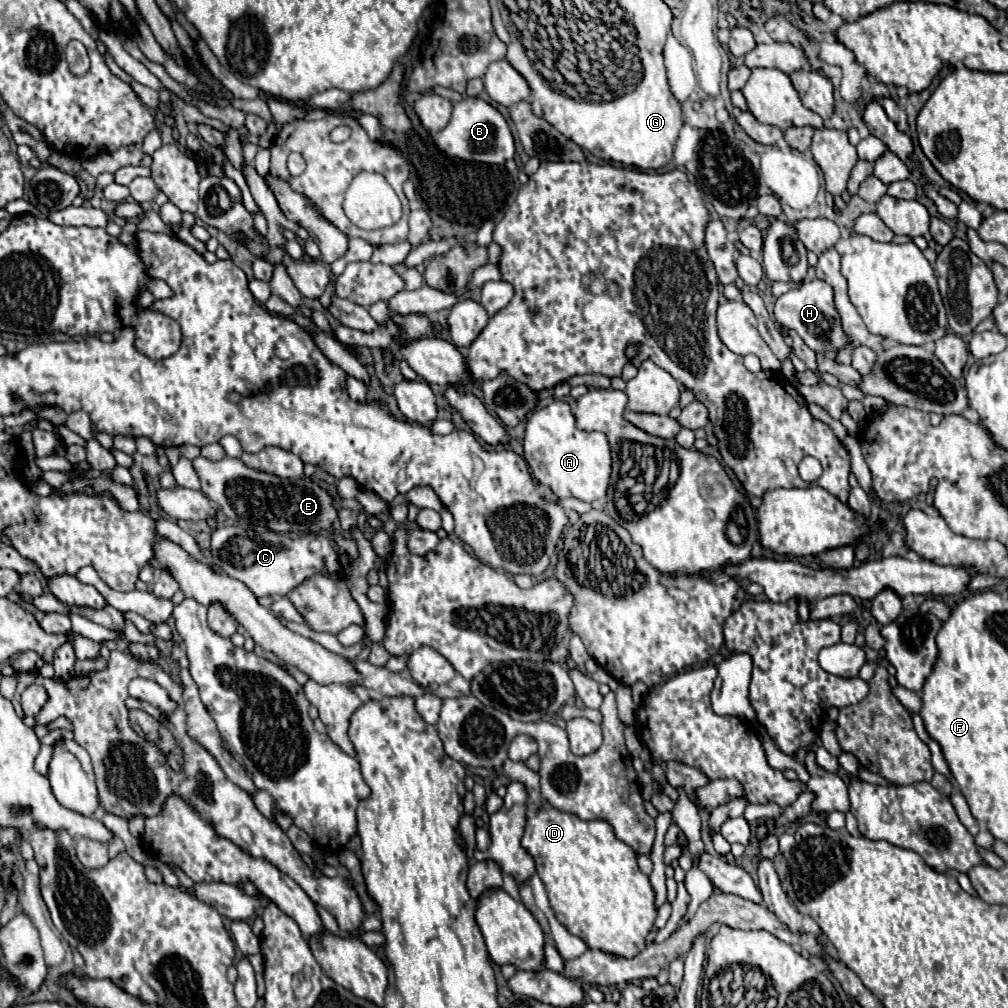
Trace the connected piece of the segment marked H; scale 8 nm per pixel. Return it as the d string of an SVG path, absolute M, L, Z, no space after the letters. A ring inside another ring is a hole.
M812 280L812 282L804 282L798 288L788 290L786 294L782 294L776 300L774 306L774 316L780 322L780 326L784 328L792 328L800 334L800 338L818 354L836 354L846 342L846 334L842 332L842 324L840 324L840 316L834 308L834 290L830 284L826 284L824 280Z

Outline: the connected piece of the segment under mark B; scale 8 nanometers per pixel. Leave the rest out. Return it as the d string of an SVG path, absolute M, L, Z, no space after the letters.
M474 96L464 98L458 104L454 104L450 124L434 134L436 146L452 158L468 160L468 162L486 162L486 164L504 164L506 160L514 158L514 138L510 132L508 122L504 116L486 100Z

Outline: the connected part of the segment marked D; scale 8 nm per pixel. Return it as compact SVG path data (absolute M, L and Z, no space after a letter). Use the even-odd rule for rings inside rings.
M542 808L534 818L528 818L522 836L522 846L532 854L536 872L546 884L550 906L560 924L564 924L574 936L582 938L588 948L604 950L622 958L640 954L646 946L646 936L654 928L658 916L654 904L654 890L646 874L636 864L636 852L616 838L612 826L604 820L580 820L574 814L560 812L556 808Z

